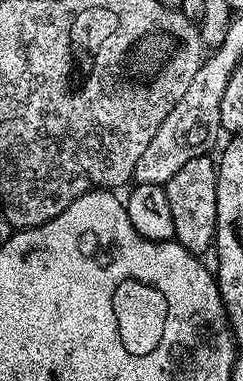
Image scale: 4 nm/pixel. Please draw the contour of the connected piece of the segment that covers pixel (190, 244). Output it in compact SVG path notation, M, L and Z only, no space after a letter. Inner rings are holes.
M212 154L187 161L171 181L164 183L167 202L171 204L171 222L175 224L173 239L195 256L214 246L217 238L217 163Z

